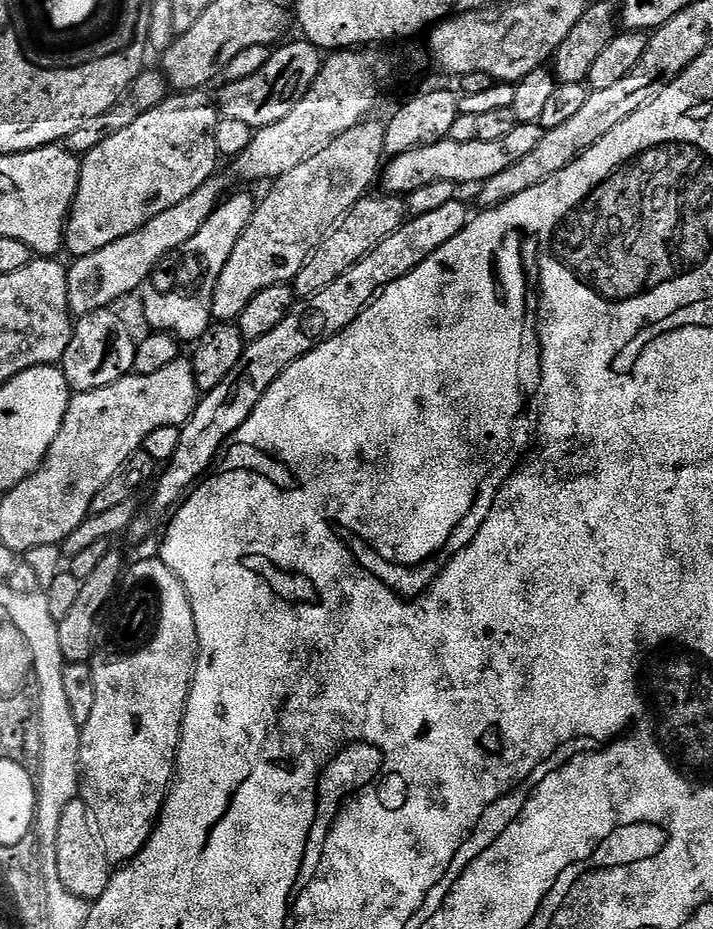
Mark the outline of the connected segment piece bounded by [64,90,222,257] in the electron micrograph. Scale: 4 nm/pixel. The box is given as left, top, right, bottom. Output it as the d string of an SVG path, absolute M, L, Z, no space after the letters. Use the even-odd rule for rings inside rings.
M207 91L176 92L150 114L142 114L126 130L118 130L106 142L94 146L94 150L83 153L80 161L80 181L72 208L68 212L68 222L64 226L64 248L72 251L73 257L94 254L134 230L142 230L150 218L158 218L165 210L178 206L185 198L190 198L198 186L202 186L212 176L217 175L216 127L222 119L217 105L207 96Z

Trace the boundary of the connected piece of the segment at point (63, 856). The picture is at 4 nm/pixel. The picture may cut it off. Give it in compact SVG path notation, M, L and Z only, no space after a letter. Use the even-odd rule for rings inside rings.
M83 798L70 802L62 811L58 827L57 864L60 881L66 890L89 902L95 902L112 881L114 865L106 854L106 842L102 842L98 818L94 818L94 810L86 806Z

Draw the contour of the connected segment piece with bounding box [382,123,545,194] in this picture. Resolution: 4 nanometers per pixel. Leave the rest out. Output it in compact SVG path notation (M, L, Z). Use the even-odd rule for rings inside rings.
M539 123L517 124L514 130L510 130L510 134L505 134L503 138L497 138L495 142L482 142L478 139L470 142L454 142L447 139L434 142L430 146L418 146L414 150L406 150L406 154L391 157L383 165L383 191L388 194L407 194L418 190L418 186L430 186L430 182L446 182L447 180L454 181L457 186L464 186L464 184L479 186L485 180L494 178L494 174L502 174L502 170L510 170L510 166L514 166L514 162L521 160L525 154L531 154L537 148L538 142L542 142L544 133L545 131Z

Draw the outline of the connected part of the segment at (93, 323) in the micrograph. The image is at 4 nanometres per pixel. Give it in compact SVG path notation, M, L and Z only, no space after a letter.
M103 308L94 314L86 314L75 321L62 361L64 377L73 393L98 390L118 382L123 376L133 375L137 337L132 337L128 324L112 308Z

